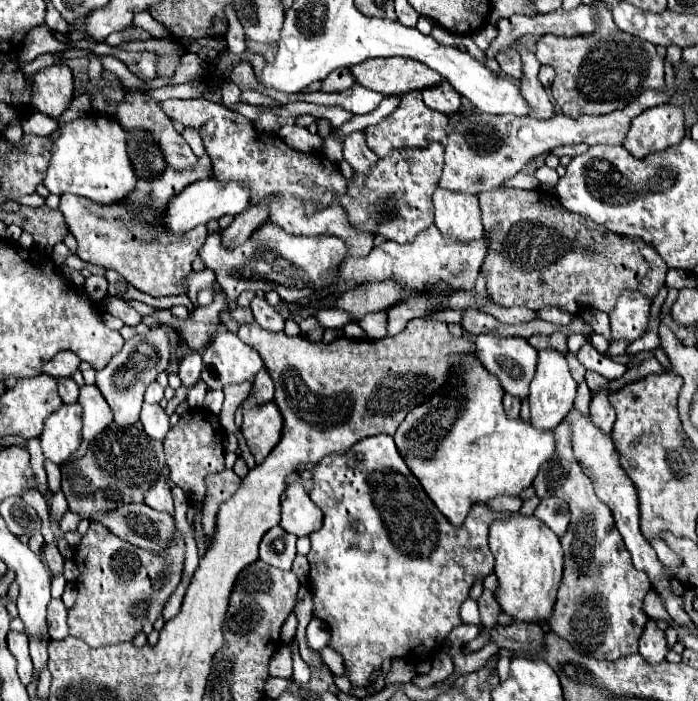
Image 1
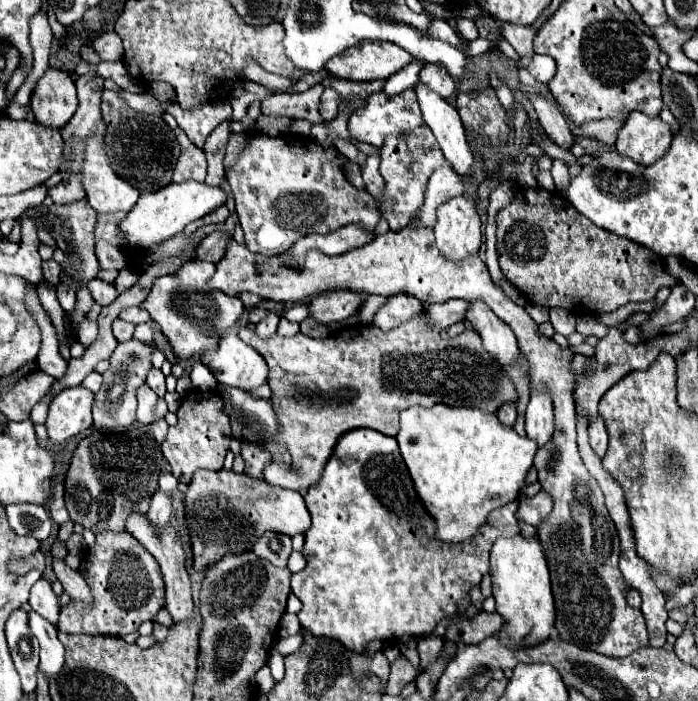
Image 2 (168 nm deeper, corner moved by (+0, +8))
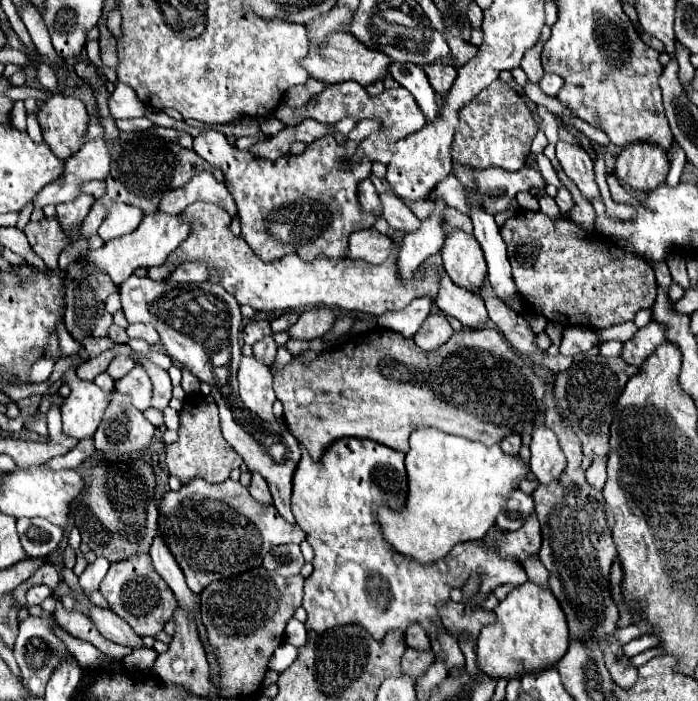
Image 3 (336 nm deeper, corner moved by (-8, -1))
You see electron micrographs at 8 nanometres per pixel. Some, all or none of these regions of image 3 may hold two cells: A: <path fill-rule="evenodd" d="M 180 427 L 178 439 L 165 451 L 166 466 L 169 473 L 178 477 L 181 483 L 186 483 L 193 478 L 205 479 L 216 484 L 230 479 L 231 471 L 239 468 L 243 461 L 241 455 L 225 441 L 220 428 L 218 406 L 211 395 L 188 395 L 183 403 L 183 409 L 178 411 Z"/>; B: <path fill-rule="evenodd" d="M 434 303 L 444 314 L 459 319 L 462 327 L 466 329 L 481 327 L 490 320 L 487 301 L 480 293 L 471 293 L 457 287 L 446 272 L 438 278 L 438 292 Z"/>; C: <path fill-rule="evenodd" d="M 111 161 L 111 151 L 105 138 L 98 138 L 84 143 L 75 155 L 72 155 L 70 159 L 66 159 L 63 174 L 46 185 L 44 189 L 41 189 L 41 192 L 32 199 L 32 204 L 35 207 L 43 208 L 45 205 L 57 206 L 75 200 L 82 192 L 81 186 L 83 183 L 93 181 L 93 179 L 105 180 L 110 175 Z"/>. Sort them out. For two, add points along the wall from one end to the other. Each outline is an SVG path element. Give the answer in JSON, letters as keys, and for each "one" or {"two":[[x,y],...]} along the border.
{"A":"one","B":"one","C":"one"}

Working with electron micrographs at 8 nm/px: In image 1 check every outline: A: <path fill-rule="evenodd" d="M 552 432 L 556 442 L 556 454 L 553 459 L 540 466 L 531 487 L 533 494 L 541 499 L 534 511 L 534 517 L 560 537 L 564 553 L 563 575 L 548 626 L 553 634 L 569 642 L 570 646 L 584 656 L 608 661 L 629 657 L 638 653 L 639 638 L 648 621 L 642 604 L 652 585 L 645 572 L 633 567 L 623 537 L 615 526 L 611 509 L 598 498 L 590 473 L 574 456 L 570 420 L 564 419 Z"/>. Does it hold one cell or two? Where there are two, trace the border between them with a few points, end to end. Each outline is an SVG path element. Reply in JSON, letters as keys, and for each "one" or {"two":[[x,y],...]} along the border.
{"A":{"two":[[541,499],[545,496],[554,495],[562,498],[568,506],[568,525],[559,536]]}}

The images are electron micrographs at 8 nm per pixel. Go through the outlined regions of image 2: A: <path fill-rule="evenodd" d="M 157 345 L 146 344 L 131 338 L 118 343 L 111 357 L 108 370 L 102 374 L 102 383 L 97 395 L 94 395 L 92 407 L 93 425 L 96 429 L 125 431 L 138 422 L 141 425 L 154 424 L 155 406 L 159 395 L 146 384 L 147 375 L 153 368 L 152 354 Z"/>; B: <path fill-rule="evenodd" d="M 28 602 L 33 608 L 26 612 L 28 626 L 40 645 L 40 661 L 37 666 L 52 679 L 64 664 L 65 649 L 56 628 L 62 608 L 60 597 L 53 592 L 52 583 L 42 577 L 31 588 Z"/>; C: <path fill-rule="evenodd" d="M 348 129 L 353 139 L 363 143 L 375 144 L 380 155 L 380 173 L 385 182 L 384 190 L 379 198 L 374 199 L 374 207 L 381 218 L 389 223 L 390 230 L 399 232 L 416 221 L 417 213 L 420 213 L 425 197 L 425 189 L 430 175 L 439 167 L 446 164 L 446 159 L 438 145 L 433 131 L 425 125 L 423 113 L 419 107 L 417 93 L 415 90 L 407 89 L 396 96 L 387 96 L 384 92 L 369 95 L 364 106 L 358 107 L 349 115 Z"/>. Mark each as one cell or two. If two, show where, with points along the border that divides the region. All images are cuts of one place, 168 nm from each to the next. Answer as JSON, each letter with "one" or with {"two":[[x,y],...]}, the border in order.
{"A":{"two":[[145,383],[135,392],[137,400],[135,419],[137,421]]},"B":{"two":[[31,609],[34,609],[55,627]]},"C":{"two":[[424,125],[420,125],[414,130],[409,130],[403,134],[389,135],[379,148]]}}

